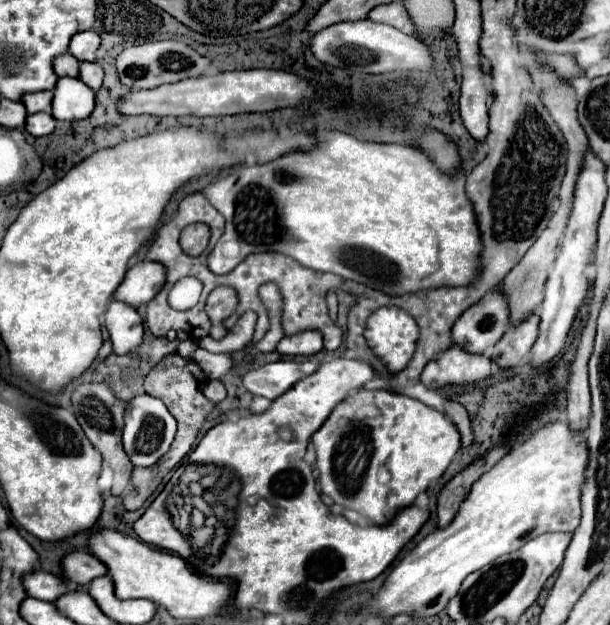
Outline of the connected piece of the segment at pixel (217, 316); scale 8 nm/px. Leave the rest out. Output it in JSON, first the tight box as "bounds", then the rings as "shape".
{"bounds":[205,287,237,339],"shape":[[[218,287],[210,293],[205,310],[212,319],[212,331],[210,331],[212,339],[222,339],[226,335],[226,327],[222,325],[222,321],[232,315],[237,305],[237,295],[234,295],[234,291],[228,287]]]}

